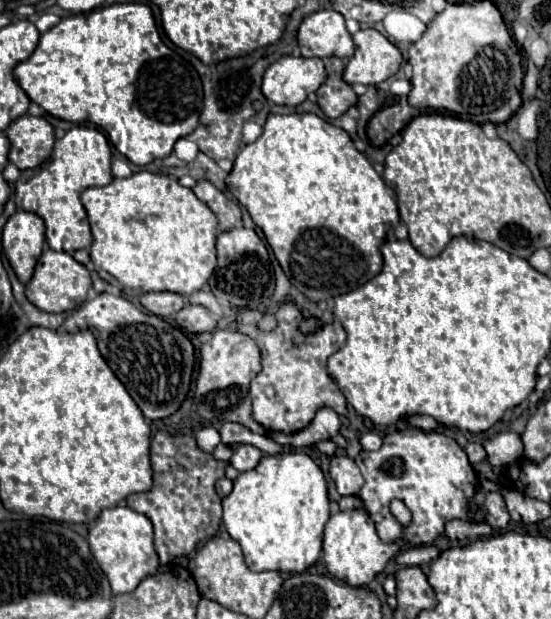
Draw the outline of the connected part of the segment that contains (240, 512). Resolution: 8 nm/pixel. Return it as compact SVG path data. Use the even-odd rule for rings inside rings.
M295 450L263 456L253 470L237 476L233 492L223 498L223 524L229 536L241 544L245 562L253 572L305 572L319 558L327 520L325 476L307 454Z

